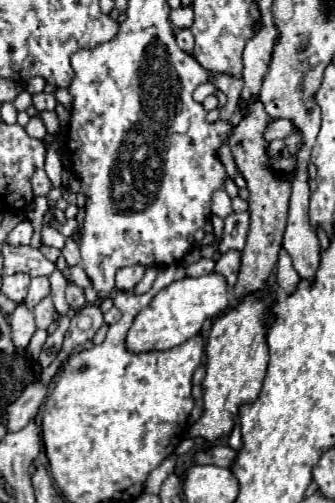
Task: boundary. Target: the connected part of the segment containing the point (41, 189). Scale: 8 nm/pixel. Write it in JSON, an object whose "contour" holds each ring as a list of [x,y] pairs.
{"contour":[[[35,170],[31,176],[31,188],[35,196],[45,196],[51,190],[51,182],[45,174],[45,170]]]}

